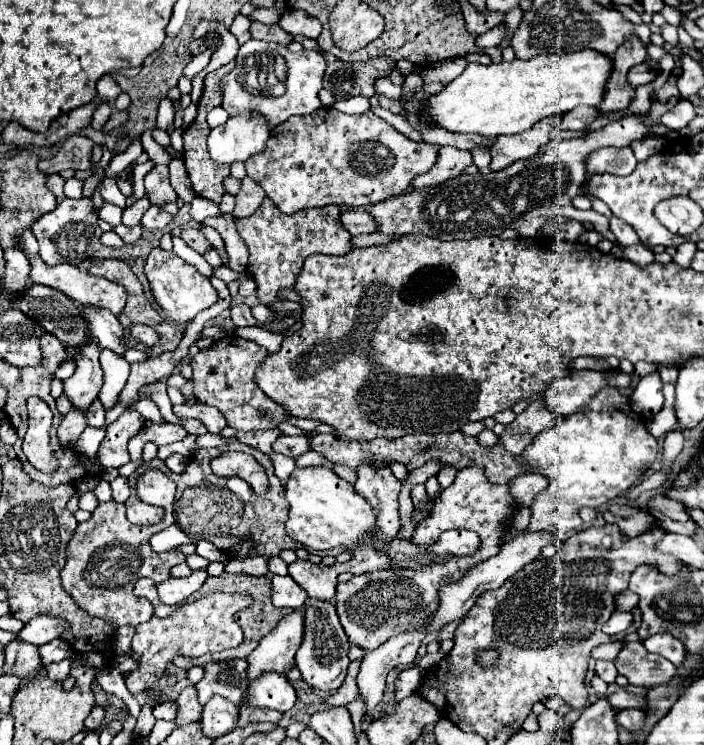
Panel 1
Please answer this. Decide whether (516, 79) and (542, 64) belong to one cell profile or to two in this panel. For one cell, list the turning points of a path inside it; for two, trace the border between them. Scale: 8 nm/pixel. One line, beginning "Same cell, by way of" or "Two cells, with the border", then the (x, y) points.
Same cell, by way of (531, 72)

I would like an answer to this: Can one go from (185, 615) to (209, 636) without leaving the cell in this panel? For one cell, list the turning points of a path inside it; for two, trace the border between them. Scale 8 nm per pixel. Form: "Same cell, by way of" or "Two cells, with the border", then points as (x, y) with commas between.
Same cell, by way of (196, 625)

